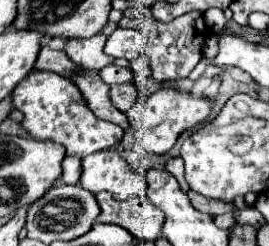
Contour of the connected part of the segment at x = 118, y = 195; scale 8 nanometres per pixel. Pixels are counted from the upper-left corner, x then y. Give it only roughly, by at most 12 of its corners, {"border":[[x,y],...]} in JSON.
{"border":[[115,150],[83,158],[81,186],[127,200],[131,168]]}

